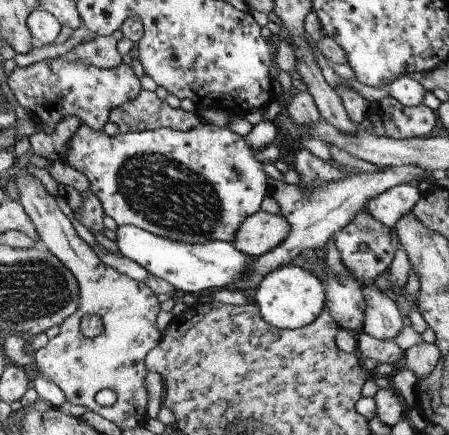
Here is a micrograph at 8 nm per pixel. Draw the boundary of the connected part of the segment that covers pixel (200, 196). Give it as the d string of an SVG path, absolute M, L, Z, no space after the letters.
M205 121L187 131L160 127L118 133L115 136L81 124L70 138L61 164L70 165L88 178L89 189L102 203L105 214L118 225L134 225L180 242L203 243L214 240L232 243L240 223L260 211L262 201L270 194L269 176L264 172L262 162L274 164L278 160L283 131L278 131L277 135L272 145L255 151L248 146L243 136L226 127L211 126Z

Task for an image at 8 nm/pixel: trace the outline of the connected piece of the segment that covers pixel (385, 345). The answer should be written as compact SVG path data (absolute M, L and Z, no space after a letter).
M362 330L356 335L356 350L361 359L370 358L378 364L392 363L402 366L404 351L392 339L374 338Z

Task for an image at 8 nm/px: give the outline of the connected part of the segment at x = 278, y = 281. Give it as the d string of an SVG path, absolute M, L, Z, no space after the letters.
M282 265L261 280L254 300L268 324L279 329L297 329L314 322L320 316L325 307L325 288L312 271L300 265Z

